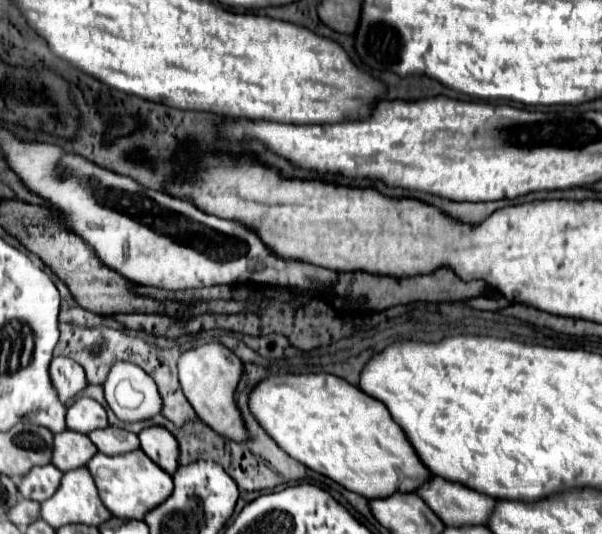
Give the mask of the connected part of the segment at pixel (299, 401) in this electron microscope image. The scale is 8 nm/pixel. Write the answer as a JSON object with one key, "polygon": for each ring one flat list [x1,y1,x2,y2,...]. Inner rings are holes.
{"polygon":[[308,373,268,377,250,393,250,409,272,439,288,451,288,455,366,499,384,499,396,491,416,493,418,487,434,477,420,461,416,449,392,419,386,405,336,375]]}

